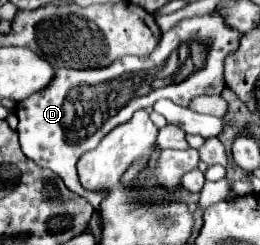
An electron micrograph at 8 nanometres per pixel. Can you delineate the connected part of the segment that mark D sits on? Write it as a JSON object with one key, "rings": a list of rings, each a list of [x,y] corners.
{"rings":[[[192,16],[180,20],[176,26],[172,26],[168,32],[162,34],[160,44],[150,56],[134,58],[126,56],[122,60],[116,60],[114,64],[106,68],[96,70],[72,70],[72,68],[56,68],[56,78],[50,82],[48,88],[42,92],[26,98],[24,102],[16,104],[16,116],[18,116],[18,136],[22,152],[34,160],[38,166],[44,166],[52,170],[56,176],[64,180],[64,184],[76,192],[78,196],[84,196],[94,208],[100,206],[100,202],[108,195],[106,191],[88,192],[82,188],[78,174],[76,174],[76,162],[86,152],[98,146],[98,142],[116,126],[128,122],[132,114],[140,108],[152,108],[160,98],[168,98],[178,106],[190,106],[190,102],[196,96],[202,94],[222,94],[226,88],[224,82],[224,60],[236,52],[236,46],[242,40],[242,32],[232,28],[224,16]]]}

